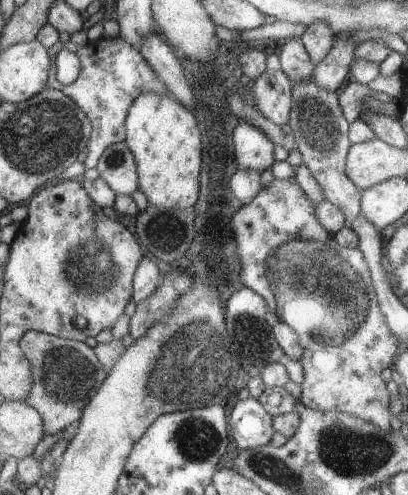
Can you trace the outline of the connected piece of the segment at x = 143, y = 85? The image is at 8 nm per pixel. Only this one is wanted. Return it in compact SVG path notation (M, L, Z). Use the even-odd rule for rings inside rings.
M121 36L113 39L102 37L87 42L87 45L79 45L72 40L66 42L59 40L48 49L48 52L52 61L48 87L62 91L67 97L70 97L92 123L90 140L86 145L88 150L88 156L84 162L86 169L96 167L98 159L108 145L126 140L125 119L128 109L139 94L145 92L169 93L163 80L159 79L141 52L134 45L128 44ZM61 50L76 53L82 65L79 77L69 85L62 84L56 78L56 67L53 65L54 58Z

